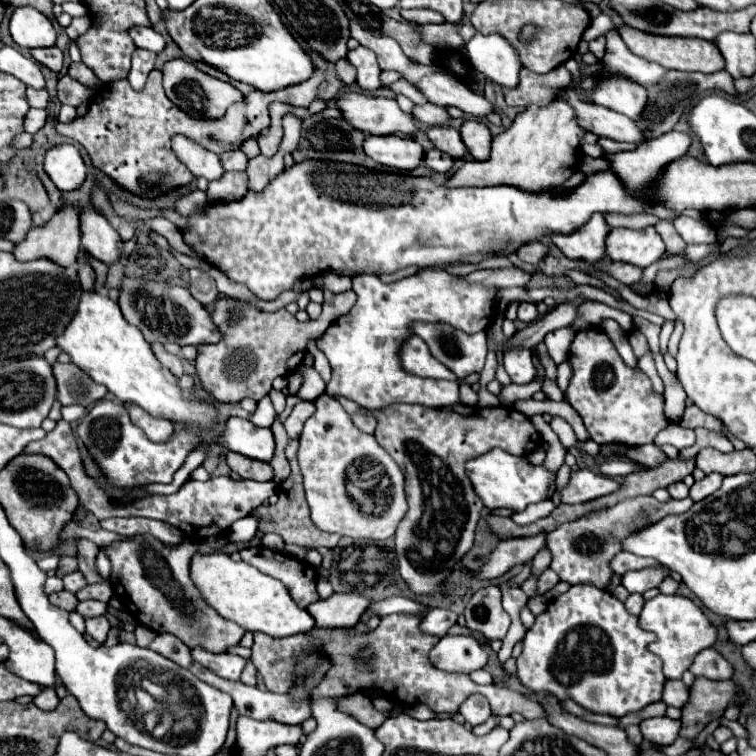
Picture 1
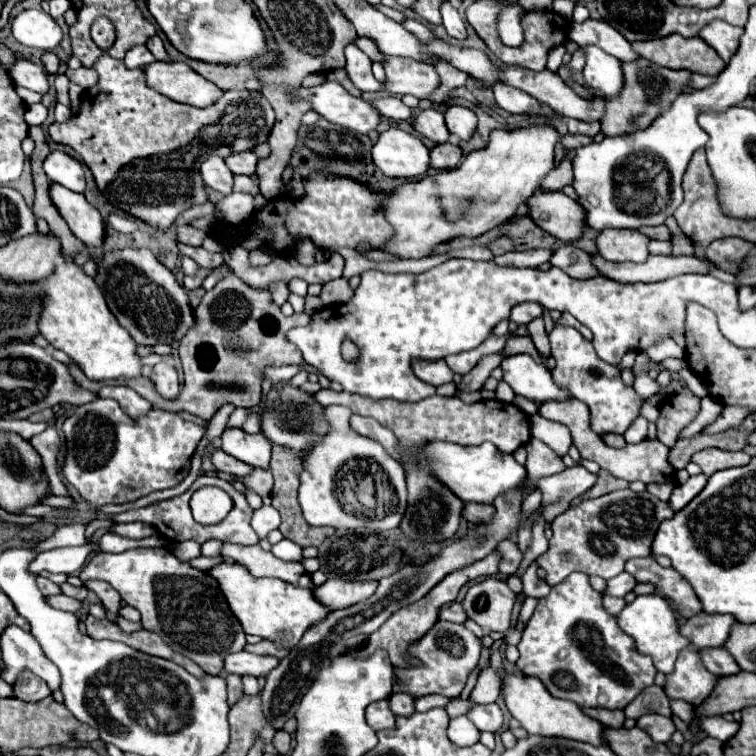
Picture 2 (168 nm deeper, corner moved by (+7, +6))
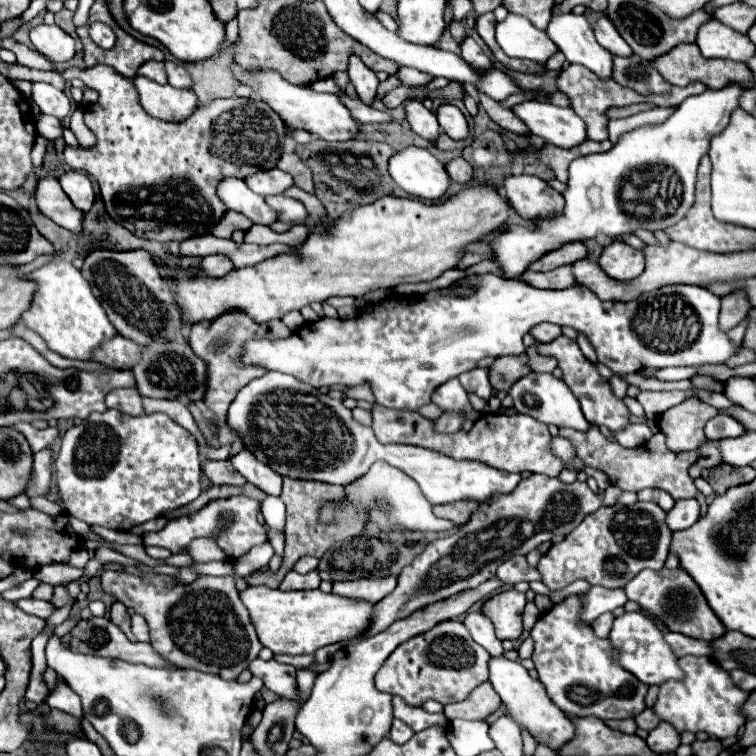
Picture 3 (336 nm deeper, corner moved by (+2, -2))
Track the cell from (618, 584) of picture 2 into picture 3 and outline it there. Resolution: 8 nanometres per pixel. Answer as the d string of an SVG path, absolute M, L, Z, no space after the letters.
M593 586L589 592L581 594L583 600L583 612L581 612L581 620L583 622L593 622L597 616L605 614L605 612L613 612L615 608L623 606L627 602L625 590L623 588L601 588L601 586Z

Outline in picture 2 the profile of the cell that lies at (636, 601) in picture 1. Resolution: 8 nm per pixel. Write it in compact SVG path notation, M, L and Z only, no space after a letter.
M604 596L604 602L602 604L604 604L604 610L610 612L612 616L618 616L622 612L622 608L626 606L624 598L610 598L610 596Z

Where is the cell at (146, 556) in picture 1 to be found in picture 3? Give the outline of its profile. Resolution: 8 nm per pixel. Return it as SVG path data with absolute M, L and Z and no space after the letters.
M103 570L101 586L107 594L147 620L153 648L181 668L235 680L263 648L249 622L249 612L239 600L233 576L201 574L193 584L173 584L173 578L165 574L145 572L133 576L121 570Z

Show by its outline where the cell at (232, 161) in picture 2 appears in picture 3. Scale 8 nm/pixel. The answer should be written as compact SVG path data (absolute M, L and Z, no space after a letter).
M273 168L269 172L257 172L253 176L245 178L245 184L259 196L269 196L269 194L281 194L285 188L293 184L291 174Z

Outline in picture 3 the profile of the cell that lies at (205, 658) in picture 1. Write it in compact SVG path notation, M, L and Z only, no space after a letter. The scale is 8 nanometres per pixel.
M255 658L249 664L249 670L253 676L261 678L263 684L283 698L295 698L297 696L297 682L295 682L295 668L289 664L279 664L275 660L261 660Z

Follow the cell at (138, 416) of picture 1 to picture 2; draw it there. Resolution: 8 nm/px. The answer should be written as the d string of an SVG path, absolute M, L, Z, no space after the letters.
M102 386L98 390L98 396L100 398L112 398L120 404L120 408L136 418L136 416L142 416L144 412L150 412L152 410L152 404L148 404L148 400L144 400L138 392L134 392L132 388L128 386Z

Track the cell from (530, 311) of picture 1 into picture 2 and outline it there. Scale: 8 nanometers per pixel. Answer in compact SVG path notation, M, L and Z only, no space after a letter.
M524 304L524 306L516 306L516 310L512 310L510 320L516 324L528 324L534 318L542 318L544 312L538 304Z

